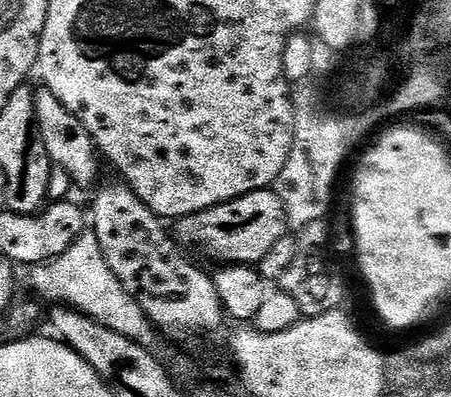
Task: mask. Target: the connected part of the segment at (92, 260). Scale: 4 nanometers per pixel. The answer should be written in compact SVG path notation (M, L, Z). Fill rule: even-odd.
M92 231L79 236L60 257L37 264L31 271L33 287L40 296L50 300L48 302L72 306L134 342L149 347L154 345L157 335L154 325L135 301L134 295L124 289L120 279L112 272L111 266L104 259L100 241Z

